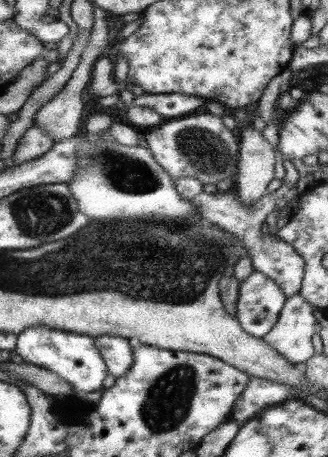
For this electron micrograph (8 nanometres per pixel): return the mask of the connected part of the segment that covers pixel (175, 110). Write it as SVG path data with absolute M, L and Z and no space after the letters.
M143 94L134 96L133 105L152 108L164 119L177 119L185 117L189 112L203 110L205 100L195 96L183 96L181 94Z

